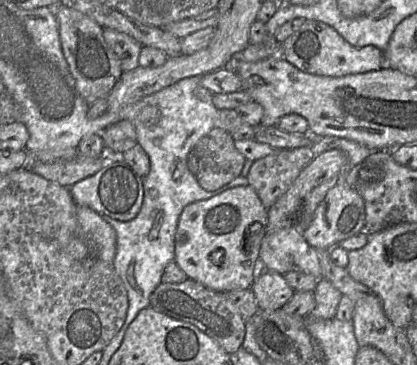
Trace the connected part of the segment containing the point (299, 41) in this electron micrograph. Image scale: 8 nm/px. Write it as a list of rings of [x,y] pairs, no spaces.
[[[306,20],[290,35],[281,46],[280,56],[300,71],[330,77],[366,73],[385,66],[384,54],[380,49],[371,45],[362,48],[353,47],[333,27],[316,20]]]

